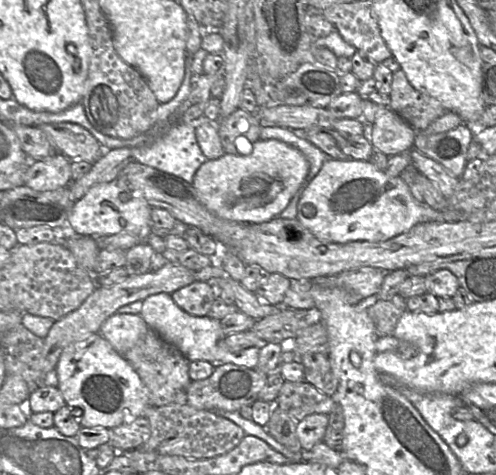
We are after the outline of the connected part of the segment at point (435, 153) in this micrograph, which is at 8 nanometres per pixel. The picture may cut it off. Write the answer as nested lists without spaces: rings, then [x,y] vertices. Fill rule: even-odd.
[[[462,124],[446,132],[431,135],[416,131],[414,148],[443,165],[456,178],[461,179],[471,140],[472,132],[467,125]]]

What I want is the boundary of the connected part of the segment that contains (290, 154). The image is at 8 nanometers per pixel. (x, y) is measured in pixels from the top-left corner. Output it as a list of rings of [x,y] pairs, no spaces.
[[[260,139],[253,144],[250,155],[238,156],[225,152],[217,159],[206,161],[195,173],[191,185],[204,205],[216,216],[239,223],[258,224],[280,216],[306,181],[309,168],[306,157],[293,146],[275,139]]]

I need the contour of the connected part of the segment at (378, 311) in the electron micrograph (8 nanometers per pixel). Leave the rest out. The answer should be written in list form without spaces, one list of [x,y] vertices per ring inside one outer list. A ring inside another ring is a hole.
[[[397,293],[389,299],[377,300],[368,307],[368,314],[375,324],[377,336],[392,335],[400,316],[405,311],[406,299]]]

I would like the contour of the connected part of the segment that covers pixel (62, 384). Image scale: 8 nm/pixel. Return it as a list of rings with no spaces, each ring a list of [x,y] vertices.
[[[97,333],[67,346],[61,353],[55,370],[59,381],[57,387],[66,405],[73,409],[73,413],[78,413],[81,427],[117,427],[144,416],[150,406],[148,389],[132,365]]]

